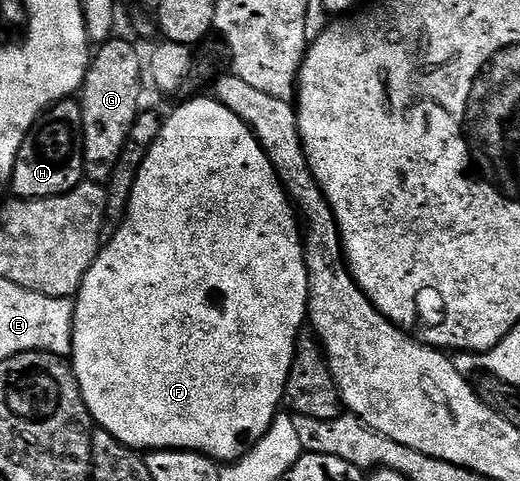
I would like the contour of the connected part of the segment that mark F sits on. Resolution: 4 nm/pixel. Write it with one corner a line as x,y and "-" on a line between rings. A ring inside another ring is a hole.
213,97
191,99
188,103
181,104
171,116
166,116
163,119
163,128
157,137
157,141
153,141
145,161
139,166
139,172
127,202
127,213
123,216
123,222
119,225
119,232
110,241
104,242
98,257
95,258
89,269
89,273
85,273
83,283
79,286
79,294
74,296
73,302
75,304
75,319
73,320
73,337
71,338
71,353
69,356
71,369
75,372
75,379
79,382
81,389
81,397
85,401
92,420
102,430
113,433
113,437
117,437
117,441
121,441
131,450
140,453
148,451
199,451
205,457
214,459
216,463
226,465
234,463
245,453
249,453
249,449
253,449
253,445
257,445
257,441
261,441
261,437
265,437
265,433
269,433
275,416
280,414
283,390
287,384
289,369
295,356
295,341
304,330
305,320
307,319
307,266
303,260
301,224
295,214
295,208
291,206
291,200
287,198
283,186
279,183
279,174
273,169
273,165
263,152
263,146
257,141
255,135
239,117
229,109
225,109
225,105
221,105

